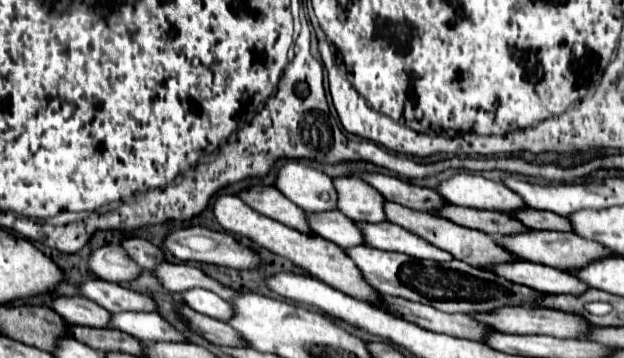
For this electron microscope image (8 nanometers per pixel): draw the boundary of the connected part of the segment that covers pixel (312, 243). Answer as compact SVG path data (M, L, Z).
M216 195L212 211L224 231L242 235L242 237L250 239L252 243L256 243L258 247L268 249L270 253L292 261L296 267L300 267L306 273L314 275L316 279L328 283L330 287L338 289L346 295L354 295L356 299L362 299L362 301L366 301L366 295L378 295L372 287L366 287L366 283L362 283L362 275L358 275L358 269L354 267L354 263L350 263L350 259L346 259L346 255L342 255L342 249L338 245L334 245L326 239L318 239L316 235L306 235L306 233L294 231L292 227L286 227L278 221L270 221L268 217L258 215L254 209L244 205L234 195Z

